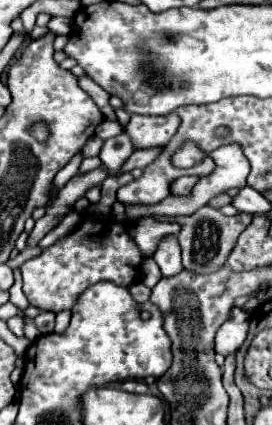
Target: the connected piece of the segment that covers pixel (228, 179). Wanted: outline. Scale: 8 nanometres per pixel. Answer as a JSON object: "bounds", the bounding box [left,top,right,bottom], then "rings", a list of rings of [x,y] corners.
{"bounds":[126,144,250,220],"rings":[[[230,144],[230,146],[220,146],[218,150],[212,152],[212,158],[216,162],[216,170],[208,176],[202,178],[194,184],[192,192],[186,196],[176,196],[170,194],[164,200],[160,200],[160,204],[128,204],[126,206],[126,216],[130,220],[140,220],[140,218],[152,218],[152,216],[192,216],[192,212],[200,210],[212,196],[218,196],[230,188],[242,188],[246,184],[246,176],[250,172],[250,164],[246,160],[246,156],[242,154],[242,148],[238,144]]]}

